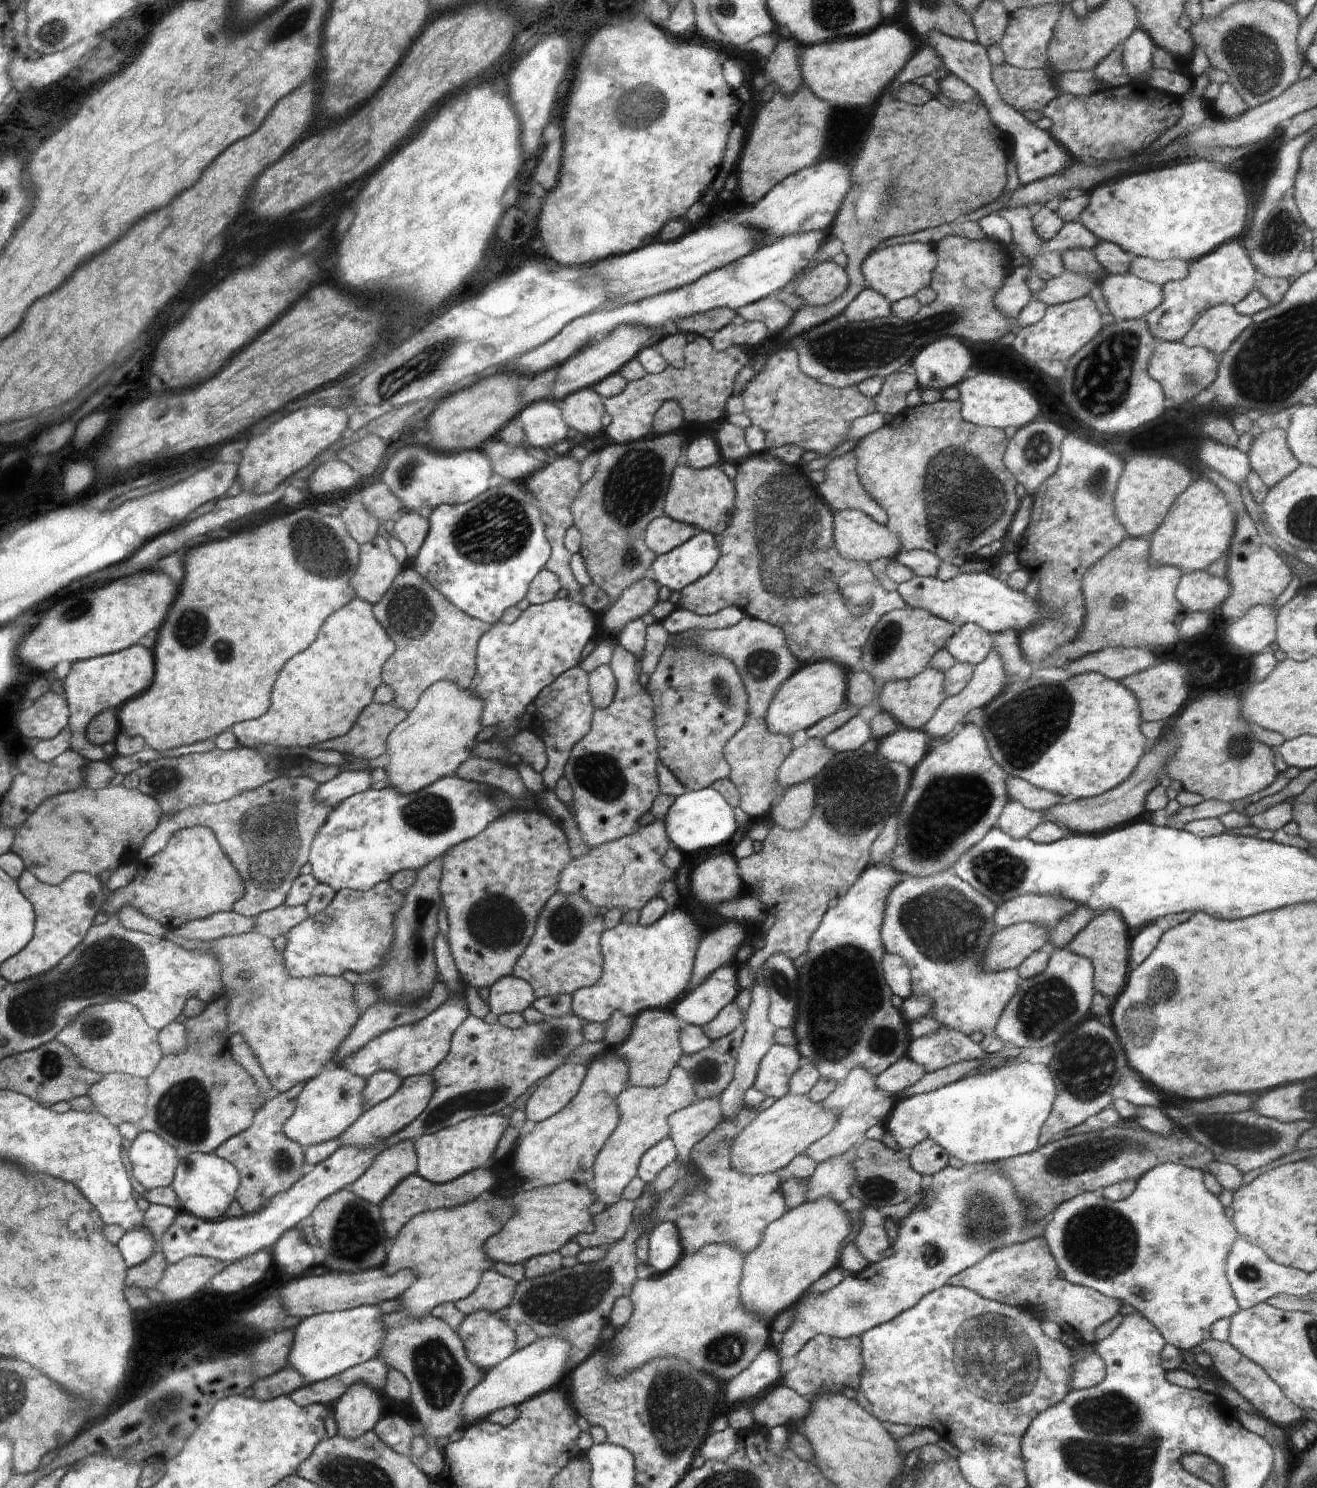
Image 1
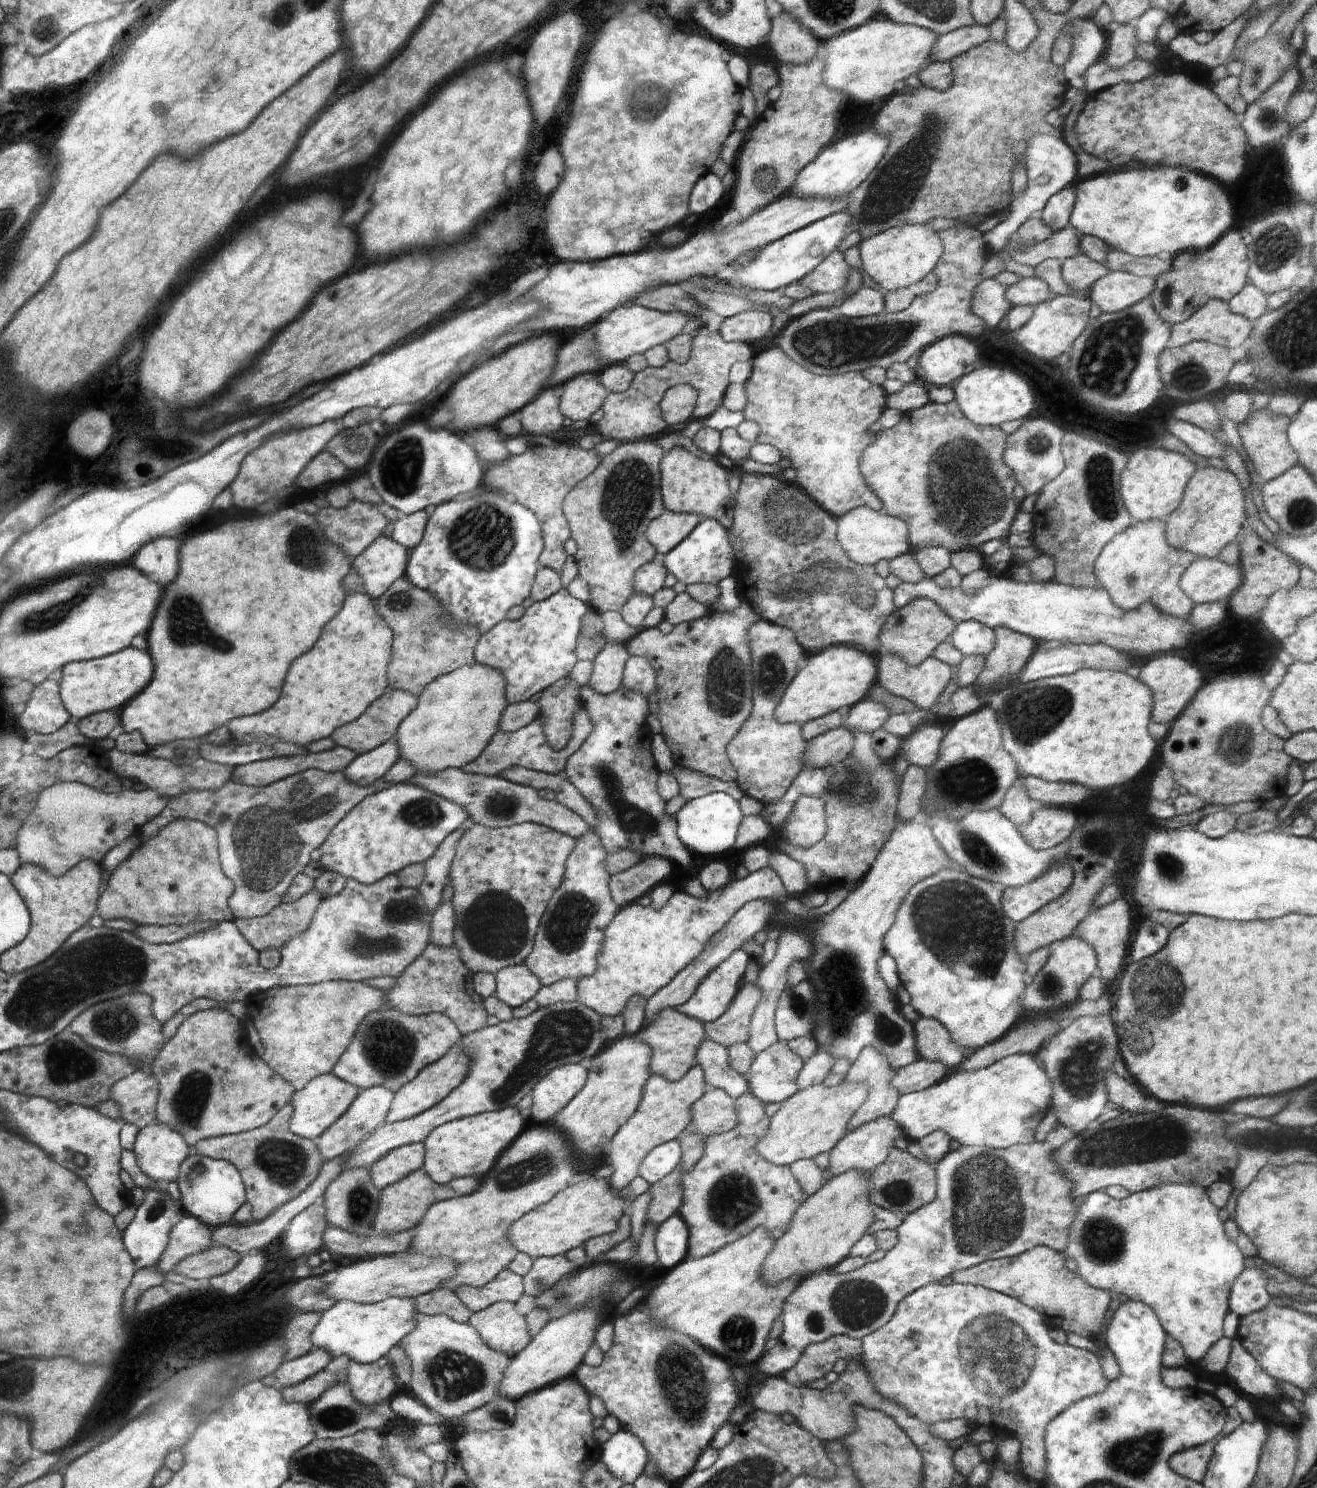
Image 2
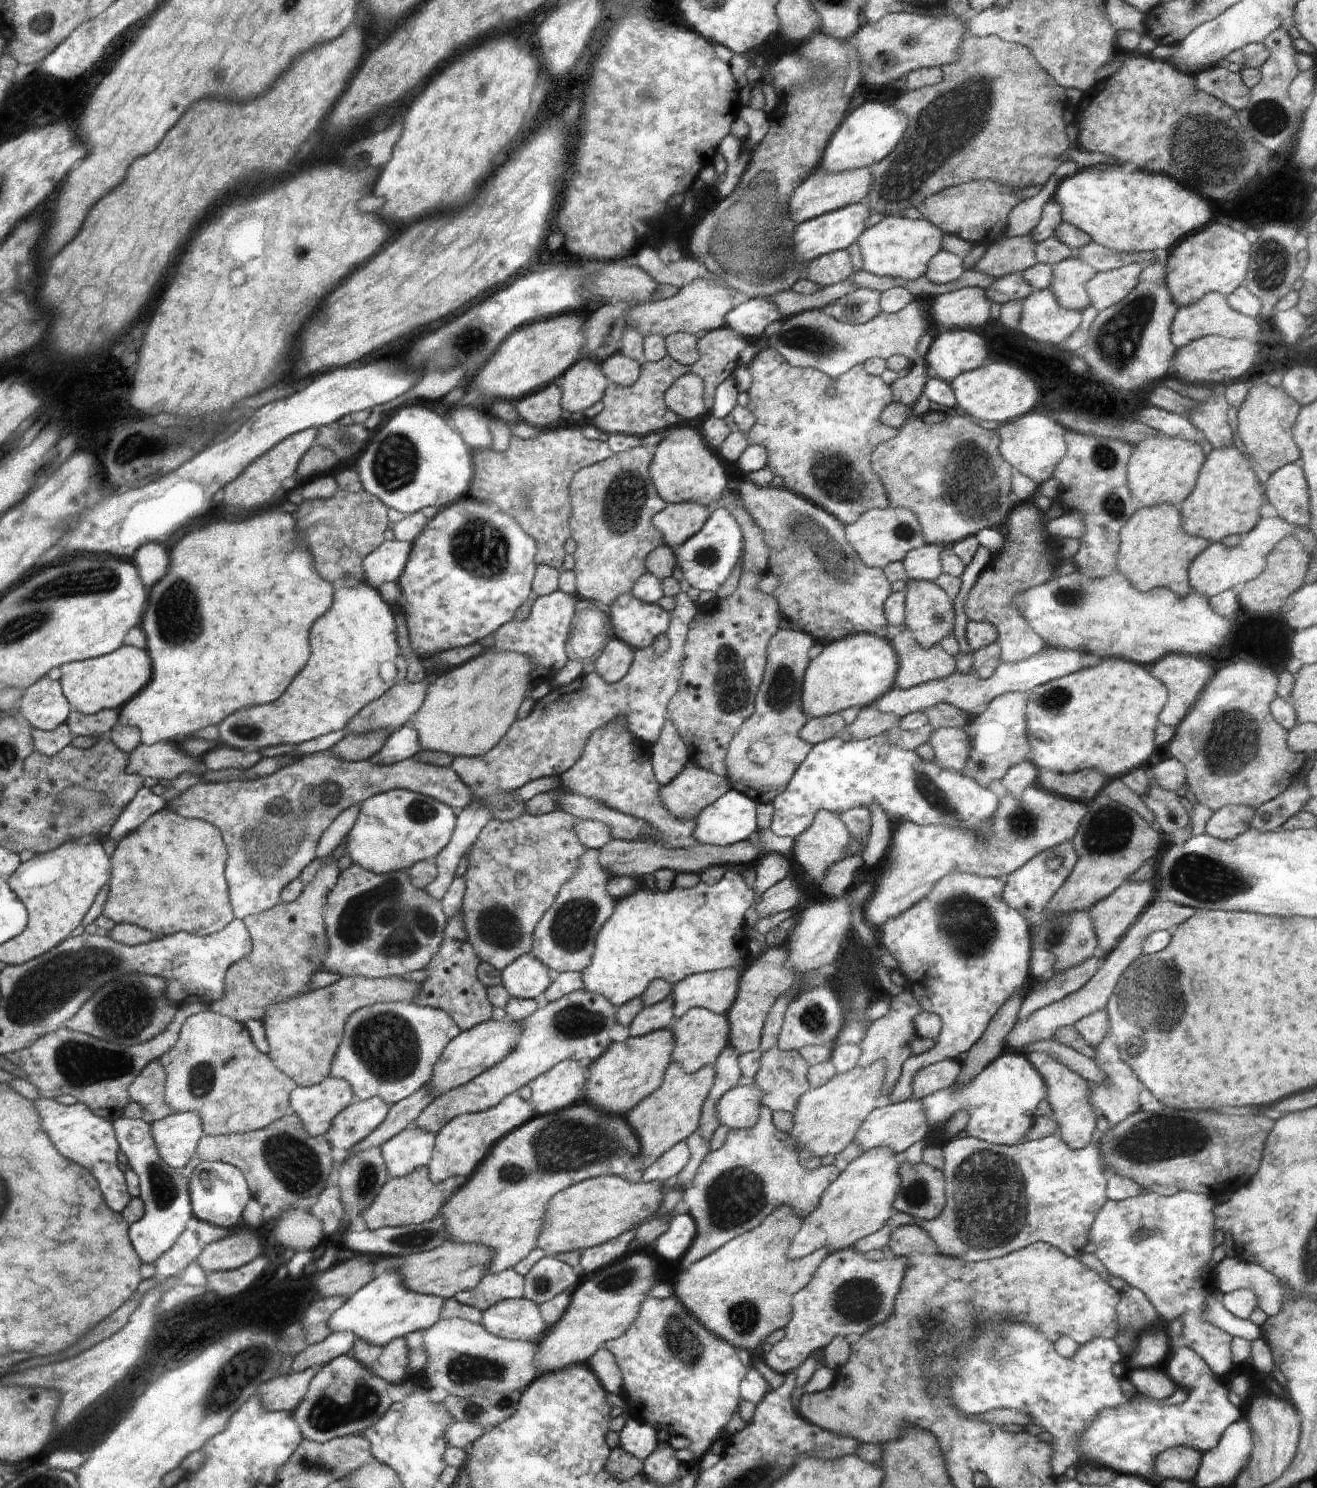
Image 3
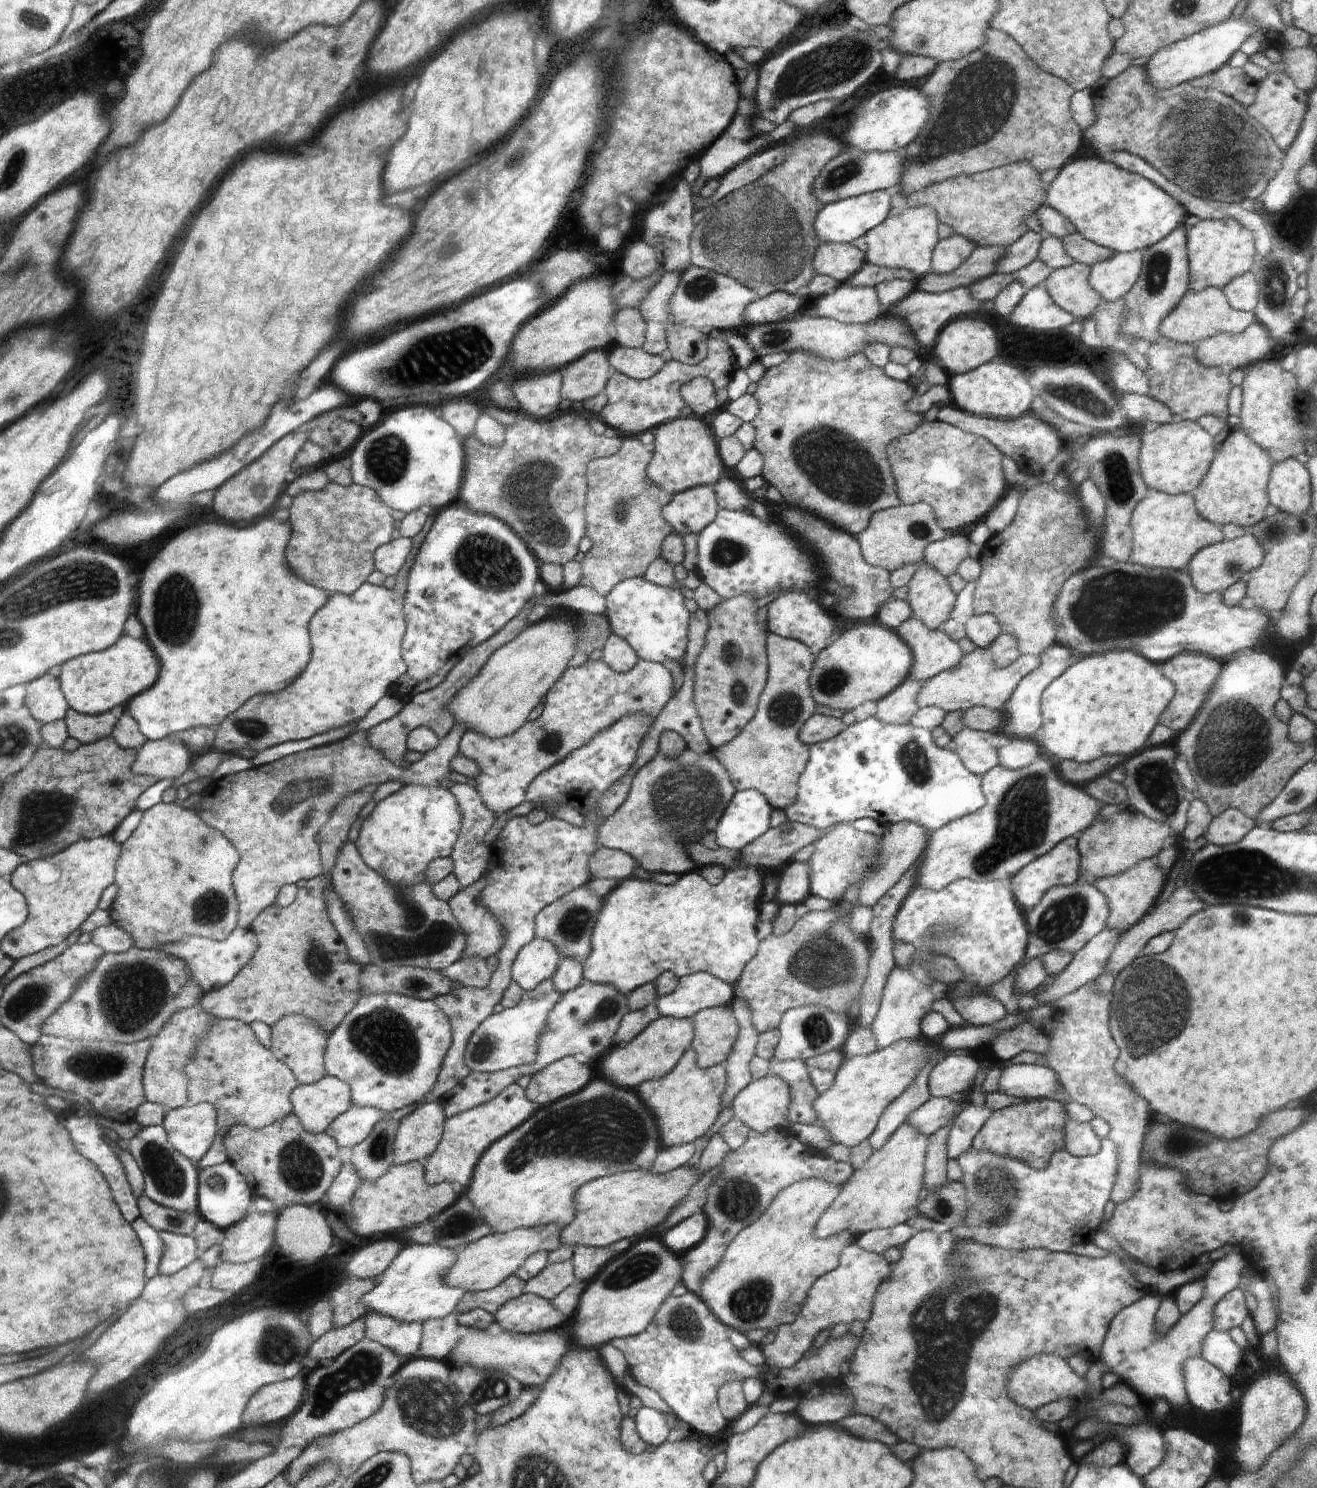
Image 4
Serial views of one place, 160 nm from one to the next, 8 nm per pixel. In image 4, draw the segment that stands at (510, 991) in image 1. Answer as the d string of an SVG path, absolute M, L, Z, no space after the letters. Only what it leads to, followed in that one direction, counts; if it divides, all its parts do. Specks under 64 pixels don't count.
M534 938L519 952L511 968L511 979L524 992L540 986L543 980L552 978L563 954L548 939Z

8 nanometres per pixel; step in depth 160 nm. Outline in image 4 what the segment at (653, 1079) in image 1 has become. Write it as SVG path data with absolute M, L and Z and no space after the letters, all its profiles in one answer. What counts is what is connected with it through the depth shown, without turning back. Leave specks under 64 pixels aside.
M715 1006L693 1016L696 1040L692 1048L697 1052L698 1064L708 1068L726 1062L740 1035L740 1024L729 1006Z

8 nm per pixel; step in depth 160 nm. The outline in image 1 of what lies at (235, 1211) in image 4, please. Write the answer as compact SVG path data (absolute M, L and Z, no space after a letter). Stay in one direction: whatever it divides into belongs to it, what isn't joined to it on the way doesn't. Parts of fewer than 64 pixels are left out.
M195 1153L180 1163L173 1187L178 1193L182 1209L209 1221L227 1217L232 1203L238 1199L242 1186L239 1168L231 1161L214 1153Z

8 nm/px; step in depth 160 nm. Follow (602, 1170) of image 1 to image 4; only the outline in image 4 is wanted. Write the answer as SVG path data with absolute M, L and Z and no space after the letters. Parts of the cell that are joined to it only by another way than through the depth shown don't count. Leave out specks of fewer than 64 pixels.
M688 1050L678 1066L657 1079L645 1080L638 1088L638 1096L654 1114L657 1129L666 1147L693 1143L712 1128L722 1112L722 1099L728 1084L727 1064L720 1063L708 1068L698 1064L697 1052Z

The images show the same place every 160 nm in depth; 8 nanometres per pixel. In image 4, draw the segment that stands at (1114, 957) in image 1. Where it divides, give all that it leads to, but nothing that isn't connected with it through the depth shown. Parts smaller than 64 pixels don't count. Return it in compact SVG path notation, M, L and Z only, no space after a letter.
M1156 856L1141 860L1140 863L1124 872L1094 878L1092 880L1094 886L1099 888L1109 900L1110 916L1106 928L1121 933L1128 930L1132 924L1136 924L1156 902L1164 882L1166 880Z

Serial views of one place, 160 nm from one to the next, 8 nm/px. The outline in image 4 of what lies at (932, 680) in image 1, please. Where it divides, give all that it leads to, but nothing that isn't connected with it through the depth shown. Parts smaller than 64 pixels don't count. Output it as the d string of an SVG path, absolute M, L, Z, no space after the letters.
M916 616L905 620L896 634L908 644L915 656L910 677L927 681L943 670L954 668L964 656L964 644L938 629L929 629Z

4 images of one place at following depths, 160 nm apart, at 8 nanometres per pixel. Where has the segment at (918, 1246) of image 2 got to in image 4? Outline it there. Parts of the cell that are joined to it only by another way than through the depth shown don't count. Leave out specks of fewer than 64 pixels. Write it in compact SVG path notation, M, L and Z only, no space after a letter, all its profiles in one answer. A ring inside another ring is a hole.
M1108 1137L1101 1140L1101 1149L1095 1155L1075 1157L1067 1150L1056 1151L1049 1166L1043 1169L988 1151L977 1151L973 1147L957 1161L964 1172L961 1183L967 1192L969 1216L964 1227L953 1230L956 1236L1003 1249L1043 1248L1054 1252L1069 1252L1073 1244L1092 1241L1091 1232L1105 1218L1104 1206L1111 1199L1120 1168L1117 1146ZM857 1244L848 1246L840 1254L840 1264L834 1271L822 1276L812 1286L804 1303L803 1310L791 1323L781 1324L772 1343L766 1344L761 1351L765 1364L778 1368L795 1366L812 1346L812 1342L804 1342L804 1338L816 1338L824 1326L840 1324L840 1322L867 1321L870 1318L873 1300L881 1282L890 1276L890 1265L883 1255L871 1253Z

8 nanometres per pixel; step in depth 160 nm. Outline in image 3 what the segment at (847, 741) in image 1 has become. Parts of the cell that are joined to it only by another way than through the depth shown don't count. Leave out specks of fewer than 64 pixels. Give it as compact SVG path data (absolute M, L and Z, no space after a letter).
M1046 645L1040 652L1018 662L1001 662L995 674L988 678L980 678L976 669L970 669L967 673L953 672L946 678L925 682L909 689L893 688L887 695L878 699L874 706L883 713L903 717L910 713L924 711L940 703L948 703L965 711L973 718L982 714L988 703L997 696L1014 691L1028 692L1035 686L1076 672L1089 665L1090 659L1082 652Z

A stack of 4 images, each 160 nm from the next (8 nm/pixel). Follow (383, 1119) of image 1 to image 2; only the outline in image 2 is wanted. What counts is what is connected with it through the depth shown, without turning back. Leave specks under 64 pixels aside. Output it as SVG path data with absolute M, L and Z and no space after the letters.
M460 1042L456 1043L442 1059L438 1059L430 1066L424 1067L414 1079L394 1092L394 1100L385 1122L393 1123L412 1118L432 1108L432 1106L438 1104L442 1099L446 1099L456 1087L465 1082L474 1064L475 1060L473 1056L470 1053L465 1053Z

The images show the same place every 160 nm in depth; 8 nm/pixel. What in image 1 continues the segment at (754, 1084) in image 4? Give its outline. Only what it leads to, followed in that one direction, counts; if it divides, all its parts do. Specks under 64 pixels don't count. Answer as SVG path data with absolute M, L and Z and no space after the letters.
M720 1096L698 1099L670 1116L669 1138L676 1144L678 1160L684 1165L691 1158L691 1148L710 1134L723 1120Z

